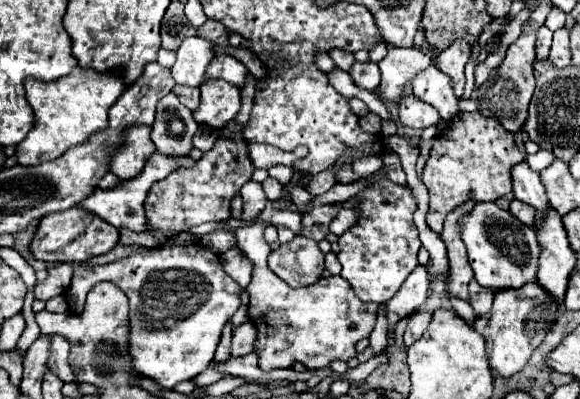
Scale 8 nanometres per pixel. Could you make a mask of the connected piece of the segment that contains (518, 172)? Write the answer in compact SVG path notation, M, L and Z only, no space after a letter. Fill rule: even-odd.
M526 163L514 167L514 197L536 209L534 225L540 225L546 211L552 207L546 195L546 189L540 181L540 175L532 171Z

